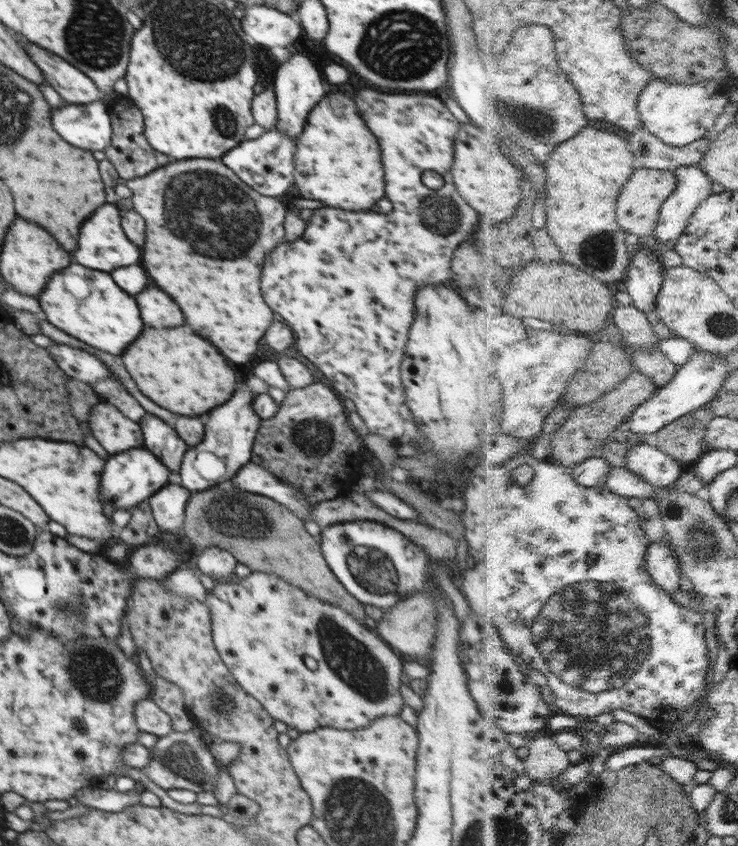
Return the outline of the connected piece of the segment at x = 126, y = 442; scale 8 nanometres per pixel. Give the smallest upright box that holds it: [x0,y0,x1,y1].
[89,401,145,456]

